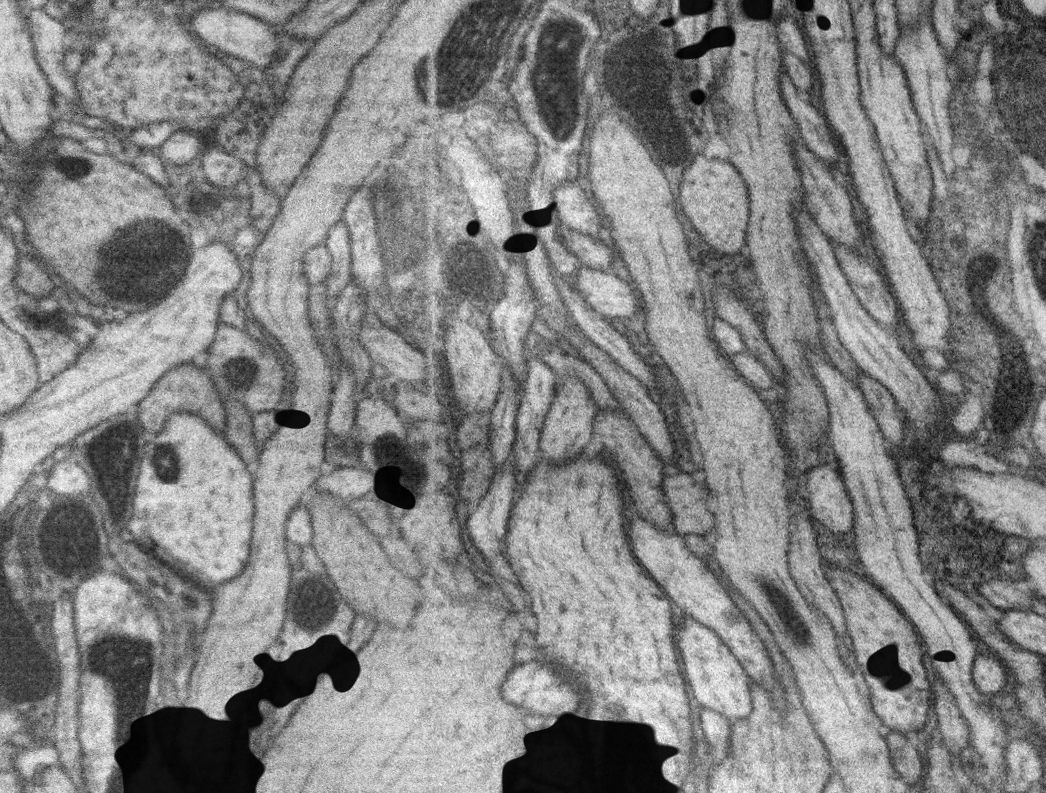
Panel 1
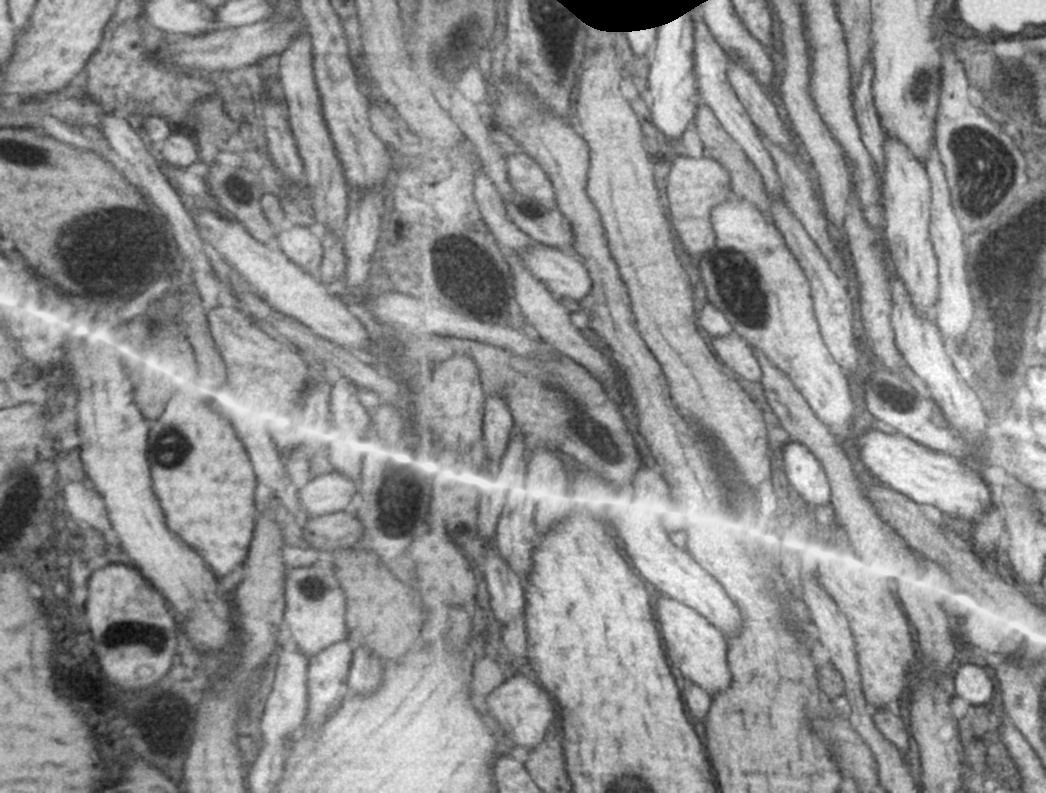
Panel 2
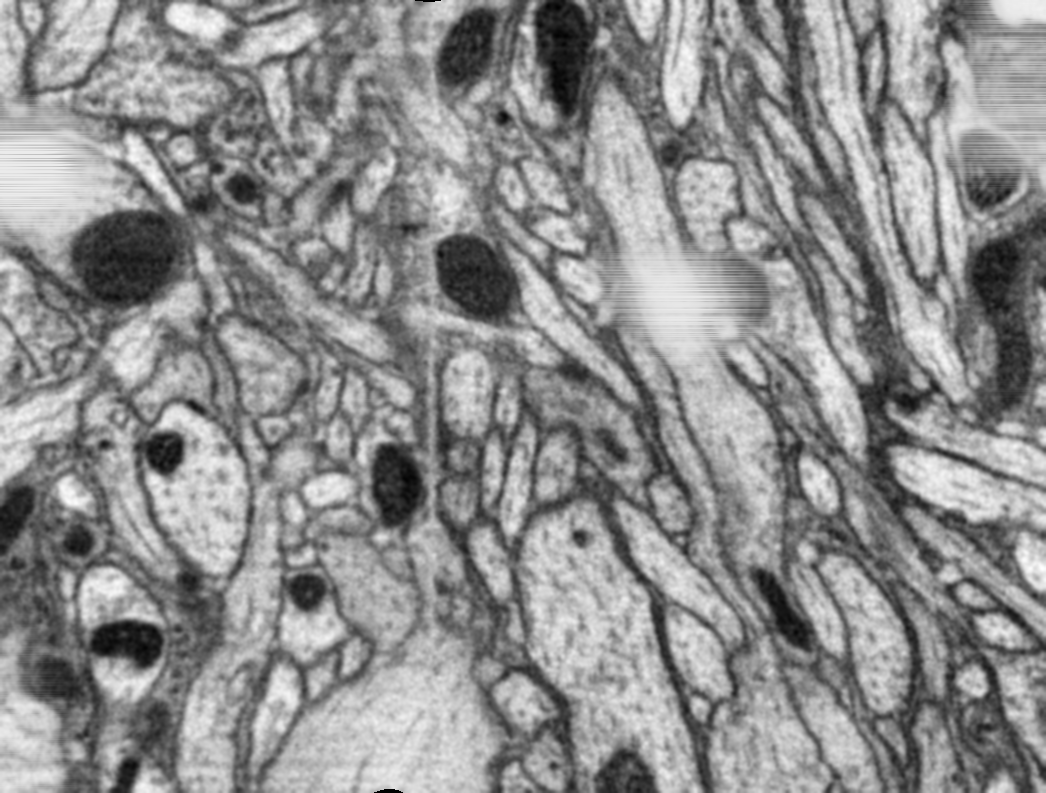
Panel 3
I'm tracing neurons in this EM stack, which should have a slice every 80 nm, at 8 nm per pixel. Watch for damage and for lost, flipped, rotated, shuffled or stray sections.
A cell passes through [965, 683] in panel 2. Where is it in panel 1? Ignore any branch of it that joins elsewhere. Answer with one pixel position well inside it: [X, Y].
[991, 674]

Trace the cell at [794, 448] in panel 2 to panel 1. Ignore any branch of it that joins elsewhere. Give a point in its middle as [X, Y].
[828, 498]

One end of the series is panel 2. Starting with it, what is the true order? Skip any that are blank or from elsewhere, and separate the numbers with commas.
2, 3, 1

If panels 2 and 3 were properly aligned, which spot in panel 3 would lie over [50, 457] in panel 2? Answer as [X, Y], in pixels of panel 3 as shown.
[44, 455]

